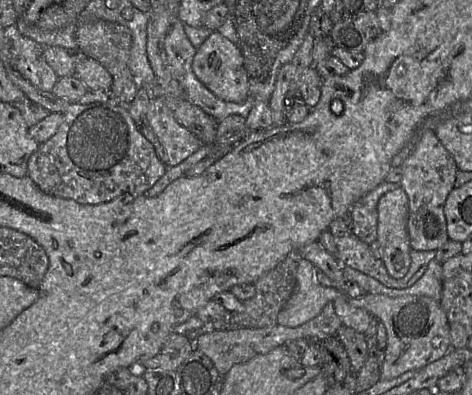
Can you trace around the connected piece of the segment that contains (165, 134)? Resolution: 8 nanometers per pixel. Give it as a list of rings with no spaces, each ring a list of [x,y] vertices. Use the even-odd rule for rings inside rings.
[[[151,99],[147,113],[148,122],[162,145],[167,167],[175,166],[203,145],[200,139],[179,124],[163,99]]]

